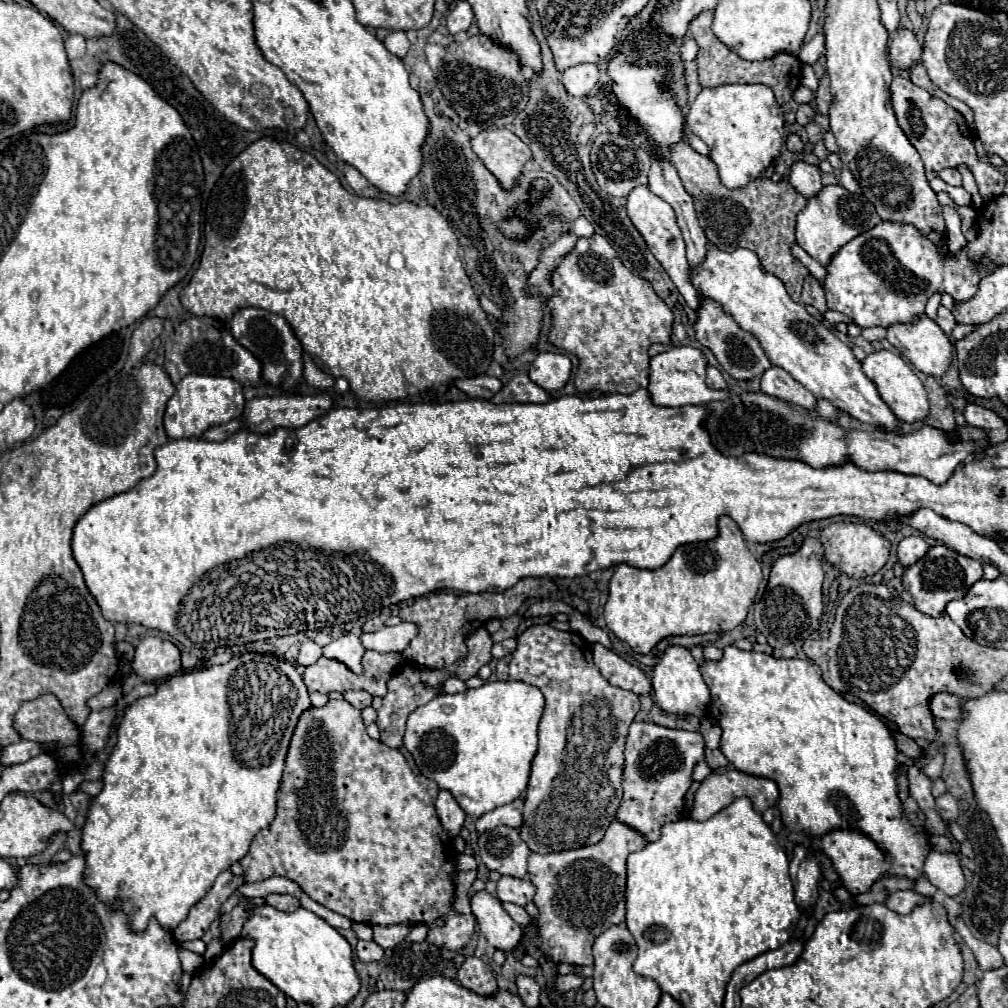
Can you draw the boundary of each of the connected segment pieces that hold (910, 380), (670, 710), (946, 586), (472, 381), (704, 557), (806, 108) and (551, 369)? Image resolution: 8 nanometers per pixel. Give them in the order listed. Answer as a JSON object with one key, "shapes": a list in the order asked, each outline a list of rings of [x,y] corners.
{"shapes":[[[[876,350],[876,352],[868,354],[860,364],[862,364],[864,374],[874,382],[880,398],[890,406],[890,410],[894,412],[894,416],[898,420],[918,422],[918,420],[924,420],[928,416],[928,396],[926,396],[926,390],[924,390],[922,382],[918,380],[918,376],[912,372],[912,368],[908,366],[906,360],[902,360],[894,352]]],[[[670,646],[666,648],[662,660],[654,666],[654,676],[652,676],[652,686],[654,686],[654,698],[656,704],[662,712],[678,718],[686,716],[704,716],[706,706],[710,702],[710,690],[702,680],[700,666],[694,662],[690,652],[682,646]]],[[[936,544],[928,550],[928,554],[924,558],[920,558],[920,562],[906,568],[906,572],[902,576],[902,586],[914,598],[914,608],[918,612],[922,612],[926,616],[940,616],[944,612],[946,604],[950,600],[960,600],[968,592],[968,588],[982,578],[982,574],[984,574],[982,564],[978,560],[960,556],[960,554],[952,552],[950,548]]],[[[476,376],[476,378],[464,378],[454,382],[456,388],[466,392],[470,398],[492,398],[496,392],[500,392],[502,382],[492,376]]],[[[722,516],[718,528],[718,536],[710,542],[680,546],[660,570],[638,570],[628,564],[616,568],[604,618],[620,642],[638,654],[650,654],[662,638],[728,632],[746,620],[762,580],[762,568],[732,518]]],[[[800,104],[796,111],[796,122],[806,126],[814,120],[814,116],[816,116],[816,112],[814,112],[814,108],[810,104]]],[[[540,352],[528,370],[532,382],[548,392],[560,390],[570,380],[570,374],[572,362],[566,354],[560,352]]]]}

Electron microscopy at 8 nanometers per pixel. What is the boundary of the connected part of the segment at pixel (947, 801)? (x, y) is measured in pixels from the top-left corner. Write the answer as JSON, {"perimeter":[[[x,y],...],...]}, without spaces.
{"perimeter":[[[942,794],[940,798],[936,798],[936,810],[944,820],[956,820],[958,818],[958,802],[952,794]]]}

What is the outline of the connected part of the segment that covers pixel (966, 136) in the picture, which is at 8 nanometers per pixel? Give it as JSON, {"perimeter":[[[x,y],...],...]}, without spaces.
{"perimeter":[[[896,76],[890,84],[890,102],[896,112],[900,128],[904,130],[904,134],[908,136],[912,146],[916,146],[916,150],[920,152],[922,162],[928,172],[932,172],[932,170],[940,172],[942,168],[956,168],[958,164],[968,164],[976,178],[978,192],[984,200],[994,200],[996,196],[1002,194],[1002,190],[1006,186],[1004,176],[996,168],[992,168],[992,164],[978,160],[974,142],[972,142],[972,132],[960,112],[956,112],[944,100],[934,98],[924,88],[912,84],[908,78],[902,78],[902,76]]]}

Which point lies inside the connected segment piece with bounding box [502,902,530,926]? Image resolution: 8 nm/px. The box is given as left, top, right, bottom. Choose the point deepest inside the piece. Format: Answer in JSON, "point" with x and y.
{"point":[517,913]}

